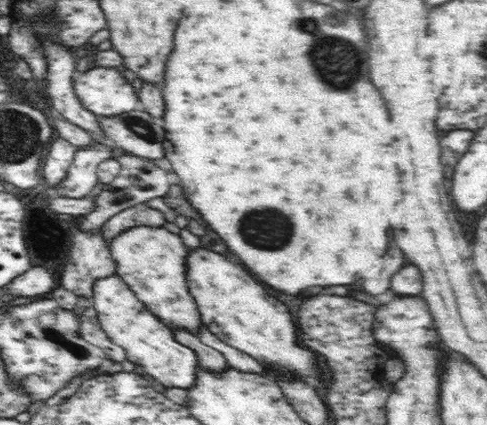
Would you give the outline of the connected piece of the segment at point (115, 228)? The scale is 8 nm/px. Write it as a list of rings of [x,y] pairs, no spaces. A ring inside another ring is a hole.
[[[135,205],[112,216],[101,228],[101,233],[110,246],[110,240],[123,232],[125,229],[133,228],[135,225],[147,225],[152,227],[162,227],[165,224],[163,212],[141,205]]]

